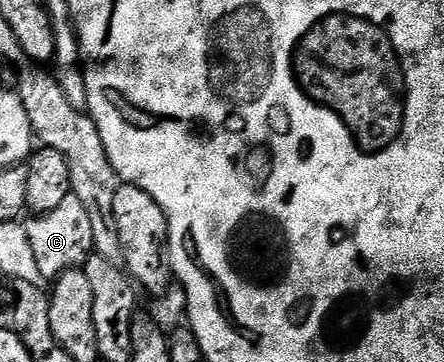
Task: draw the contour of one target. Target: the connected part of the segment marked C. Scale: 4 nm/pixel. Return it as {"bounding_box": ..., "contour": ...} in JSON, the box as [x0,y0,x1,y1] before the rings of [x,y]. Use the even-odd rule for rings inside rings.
{"bounding_box":[26,193,96,281],"contour":[[[75,193],[66,197],[62,205],[50,212],[37,214],[26,223],[30,233],[30,245],[38,260],[38,270],[45,281],[55,281],[68,270],[83,268],[89,255],[93,254],[96,238],[92,224],[92,211]]]}

